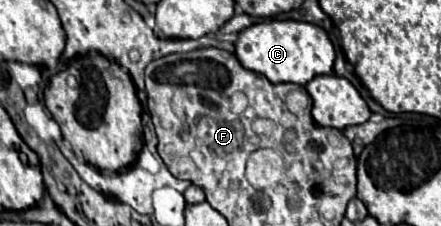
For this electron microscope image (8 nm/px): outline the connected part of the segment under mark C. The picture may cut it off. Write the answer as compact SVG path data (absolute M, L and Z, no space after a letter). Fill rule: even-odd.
M264 21L246 27L238 33L236 41L238 61L254 71L264 75L270 83L296 83L306 85L310 79L322 73L332 73L334 65L334 47L326 31L318 25L306 21Z

